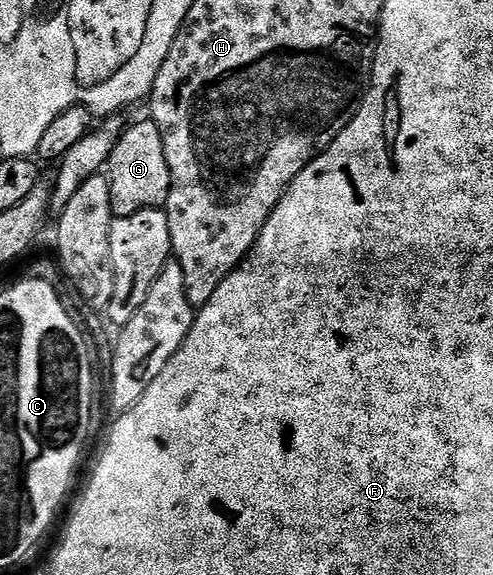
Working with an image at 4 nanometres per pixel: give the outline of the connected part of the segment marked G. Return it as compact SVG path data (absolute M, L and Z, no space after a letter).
M145 117L142 123L133 123L120 132L116 146L109 155L107 174L111 185L111 209L116 218L131 217L149 207L164 208L171 189L171 173L167 165L167 153L163 149L163 137L152 118Z

